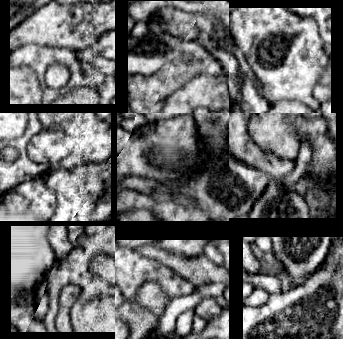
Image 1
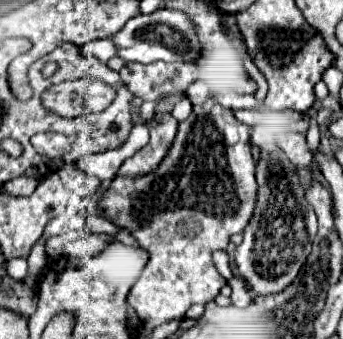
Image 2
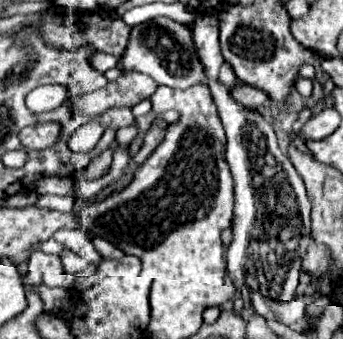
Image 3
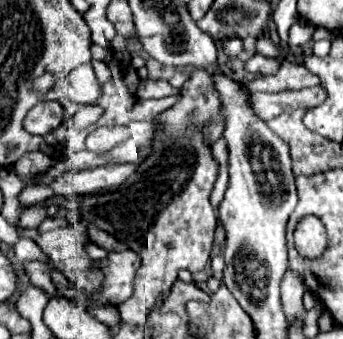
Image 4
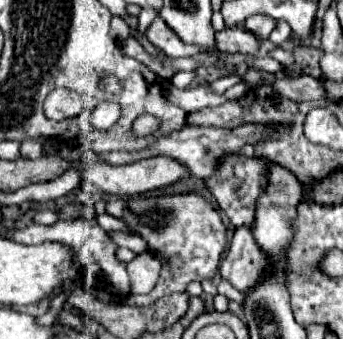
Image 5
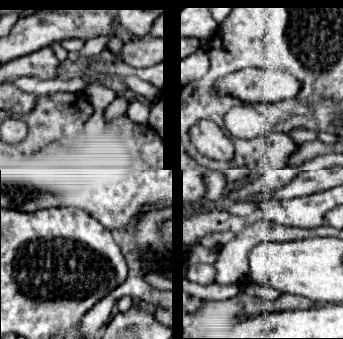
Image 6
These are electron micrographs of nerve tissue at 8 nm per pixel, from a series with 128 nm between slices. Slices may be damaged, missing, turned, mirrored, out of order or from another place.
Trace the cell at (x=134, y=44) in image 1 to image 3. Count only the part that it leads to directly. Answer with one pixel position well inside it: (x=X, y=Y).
(x=163, y=49)

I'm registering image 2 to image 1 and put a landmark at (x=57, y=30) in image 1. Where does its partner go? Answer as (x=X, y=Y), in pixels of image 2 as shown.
(x=52, y=30)

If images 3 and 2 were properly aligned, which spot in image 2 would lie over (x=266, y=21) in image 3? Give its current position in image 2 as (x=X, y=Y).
(x=283, y=16)

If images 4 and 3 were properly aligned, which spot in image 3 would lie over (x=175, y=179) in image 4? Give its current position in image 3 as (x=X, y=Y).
(x=186, y=205)

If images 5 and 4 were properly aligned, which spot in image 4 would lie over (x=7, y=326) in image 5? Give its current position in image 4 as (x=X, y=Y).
(x=0, y=335)

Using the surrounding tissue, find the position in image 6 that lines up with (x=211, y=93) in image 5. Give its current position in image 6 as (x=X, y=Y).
(x=122, y=102)

